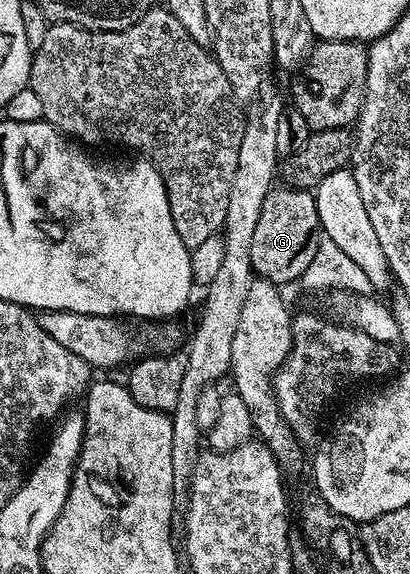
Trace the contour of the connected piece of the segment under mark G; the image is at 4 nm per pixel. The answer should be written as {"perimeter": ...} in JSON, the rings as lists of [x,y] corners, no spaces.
{"perimeter":[[[277,186],[270,189],[260,210],[258,225],[251,238],[251,266],[260,279],[278,286],[300,281],[311,266],[321,236],[317,199],[308,189]]]}

